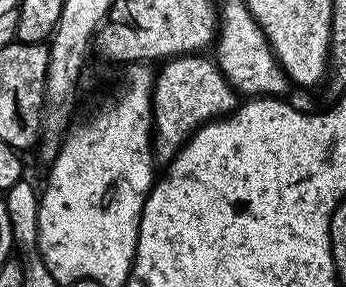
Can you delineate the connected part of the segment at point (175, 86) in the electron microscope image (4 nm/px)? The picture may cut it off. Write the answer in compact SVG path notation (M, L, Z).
M177 55L167 59L153 77L152 122L153 161L168 165L189 138L208 121L233 112L238 105L237 93L213 59L205 55Z

